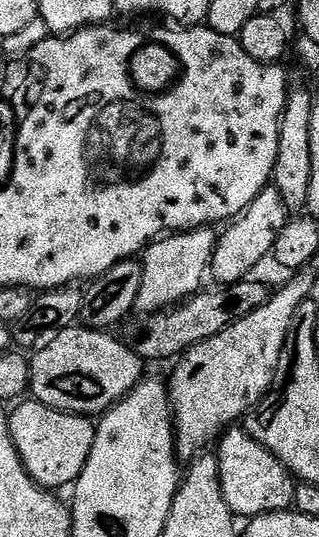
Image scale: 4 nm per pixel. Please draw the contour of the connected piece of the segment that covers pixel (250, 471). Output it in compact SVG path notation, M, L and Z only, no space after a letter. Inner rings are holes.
M244 427L226 428L216 441L215 455L219 466L223 502L227 502L234 517L252 518L293 508L293 495L297 489L293 473L287 471L269 450L245 431Z

